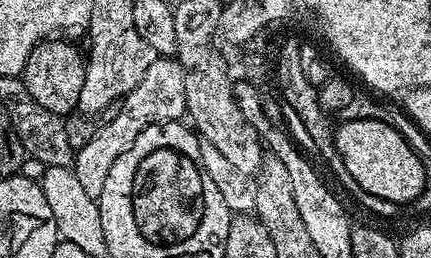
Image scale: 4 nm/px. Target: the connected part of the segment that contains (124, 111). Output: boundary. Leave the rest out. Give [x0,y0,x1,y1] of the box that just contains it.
[72,57,186,199]

